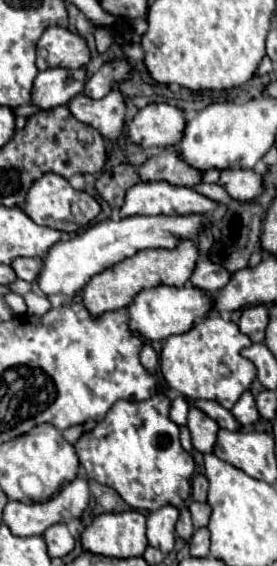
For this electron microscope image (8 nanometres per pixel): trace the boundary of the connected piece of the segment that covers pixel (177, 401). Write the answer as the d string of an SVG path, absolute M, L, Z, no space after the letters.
M181 396L173 398L173 402L171 402L171 412L169 412L169 416L173 418L173 422L177 422L179 426L183 426L183 424L187 422L187 414L189 414L189 404L187 404L187 400L181 398Z

